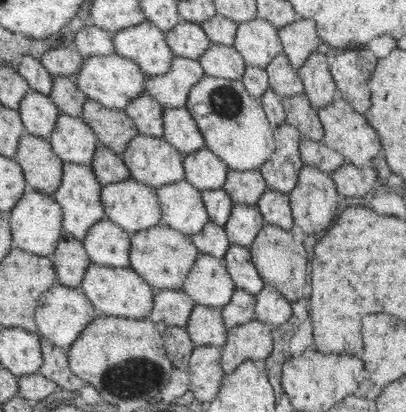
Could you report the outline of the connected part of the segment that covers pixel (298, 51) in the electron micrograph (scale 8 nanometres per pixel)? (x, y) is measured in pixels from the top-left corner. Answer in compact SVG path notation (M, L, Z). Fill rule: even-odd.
M299 17L290 25L278 28L278 36L282 40L282 51L288 56L290 64L295 69L304 65L310 53L316 52L320 41L316 22Z

